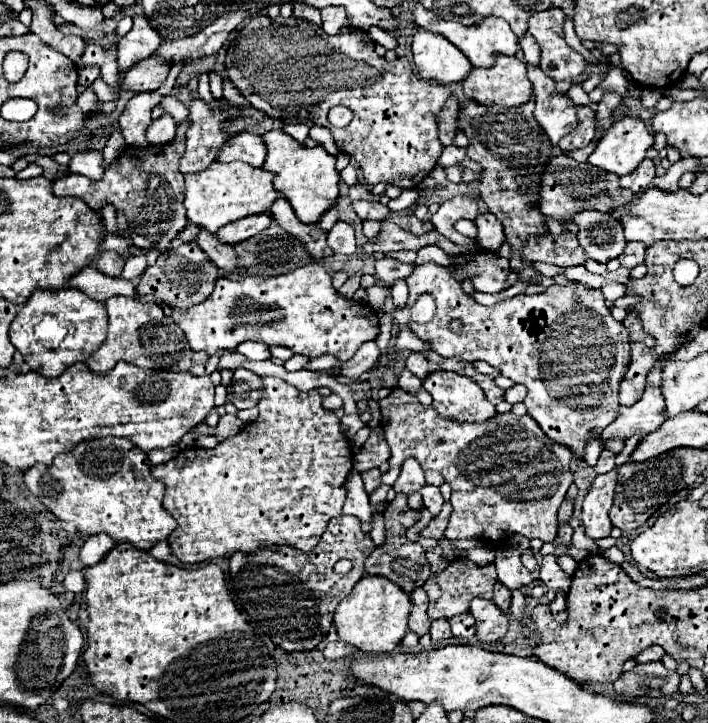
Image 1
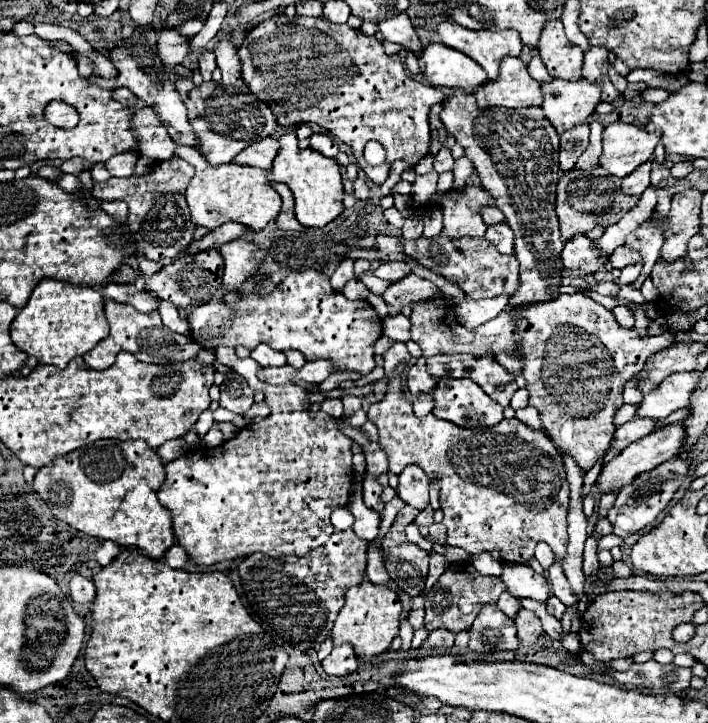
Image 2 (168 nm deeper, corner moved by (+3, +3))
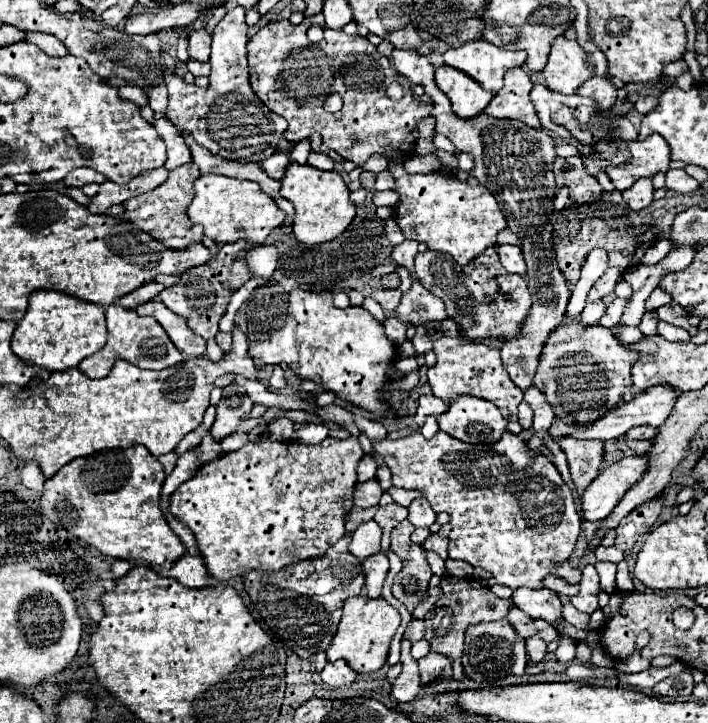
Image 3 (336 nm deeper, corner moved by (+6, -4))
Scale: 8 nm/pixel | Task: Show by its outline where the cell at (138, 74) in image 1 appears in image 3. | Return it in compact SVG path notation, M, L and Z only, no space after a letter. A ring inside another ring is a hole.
M197 30L189 36L189 58L205 62L209 60L209 50L211 48L211 34L205 30Z

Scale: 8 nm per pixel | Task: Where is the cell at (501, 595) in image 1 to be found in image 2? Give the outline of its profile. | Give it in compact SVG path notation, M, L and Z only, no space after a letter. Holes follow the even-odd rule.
M504 591L504 593L500 595L500 599L498 599L498 609L504 611L510 619L516 619L516 615L518 615L518 611L520 611L522 607L520 607L520 601L518 601L516 597L512 597L510 593Z

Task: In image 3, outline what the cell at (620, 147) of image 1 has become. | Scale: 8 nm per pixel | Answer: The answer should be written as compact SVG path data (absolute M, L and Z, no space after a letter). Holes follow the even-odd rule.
M657 134L649 136L647 140L639 142L627 142L627 148L631 152L631 160L621 164L621 166L609 166L605 168L607 176L615 184L617 190L627 190L633 186L635 180L643 176L653 176L657 172L667 172L669 170L669 146L665 140Z

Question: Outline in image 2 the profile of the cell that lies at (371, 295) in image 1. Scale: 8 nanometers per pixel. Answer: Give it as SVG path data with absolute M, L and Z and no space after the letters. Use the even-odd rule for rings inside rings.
M408 275L408 277L396 281L384 293L384 301L388 305L398 305L398 307L414 305L420 301L436 301L436 299L444 299L440 289L432 281L422 279L418 275Z

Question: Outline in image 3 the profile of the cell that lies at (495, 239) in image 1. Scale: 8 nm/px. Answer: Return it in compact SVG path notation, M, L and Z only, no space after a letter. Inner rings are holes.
M497 244L495 250L497 250L497 256L499 256L503 268L507 268L507 272L515 272L515 274L525 276L525 260L523 260L519 246Z

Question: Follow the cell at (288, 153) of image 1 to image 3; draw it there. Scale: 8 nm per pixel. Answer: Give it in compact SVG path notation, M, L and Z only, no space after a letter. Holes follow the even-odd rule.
M291 162L281 178L279 194L293 202L295 206L295 220L293 220L293 234L305 246L315 246L337 238L353 220L355 206L349 200L349 188L343 182L341 174L335 170L319 170L309 164Z

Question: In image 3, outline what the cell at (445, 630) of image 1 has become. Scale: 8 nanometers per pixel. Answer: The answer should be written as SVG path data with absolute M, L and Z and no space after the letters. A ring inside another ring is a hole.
M429 652L427 656L419 658L417 664L421 672L421 684L427 684L437 676L451 676L451 660L445 654Z

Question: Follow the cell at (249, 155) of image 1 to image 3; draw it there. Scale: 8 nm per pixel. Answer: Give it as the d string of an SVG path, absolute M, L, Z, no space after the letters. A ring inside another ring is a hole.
M275 152L275 154L271 154L269 158L261 160L259 166L267 172L267 176L271 176L271 178L275 178L275 180L281 180L281 176L283 176L283 172L285 172L285 168L287 168L289 162L291 162L291 156L289 156L289 154L285 154L285 152Z

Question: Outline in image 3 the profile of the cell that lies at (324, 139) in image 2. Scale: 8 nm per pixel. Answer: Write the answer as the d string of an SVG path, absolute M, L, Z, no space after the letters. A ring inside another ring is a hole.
M311 152L307 162L317 166L317 168L321 168L321 170L333 170L333 160L327 154L323 154L323 152Z

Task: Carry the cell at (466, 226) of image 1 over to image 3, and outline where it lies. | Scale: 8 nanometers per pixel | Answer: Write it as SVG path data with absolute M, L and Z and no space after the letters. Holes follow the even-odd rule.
M389 164L389 170L397 180L395 190L401 196L397 204L397 222L409 240L425 242L429 250L447 252L459 264L467 264L485 248L495 246L497 232L507 228L495 196L481 184L469 184L443 172L407 174L403 164Z

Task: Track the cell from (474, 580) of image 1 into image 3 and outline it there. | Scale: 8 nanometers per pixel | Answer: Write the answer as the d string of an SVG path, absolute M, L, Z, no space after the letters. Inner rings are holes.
M453 580L455 588L459 590L449 590L443 592L443 596L437 600L437 604L425 614L425 640L431 644L433 652L441 652L447 654L451 660L459 658L463 652L463 638L465 638L465 630L471 624L477 622L485 622L485 620L501 620L505 618L507 610L513 606L511 600L503 600L499 596L495 596L487 586L477 584L473 580Z

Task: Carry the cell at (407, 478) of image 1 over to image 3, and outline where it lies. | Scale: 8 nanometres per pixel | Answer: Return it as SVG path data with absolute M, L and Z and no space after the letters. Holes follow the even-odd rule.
M415 498L409 504L409 520L417 526L417 528L429 528L435 522L435 512L429 506L429 502L425 498Z

